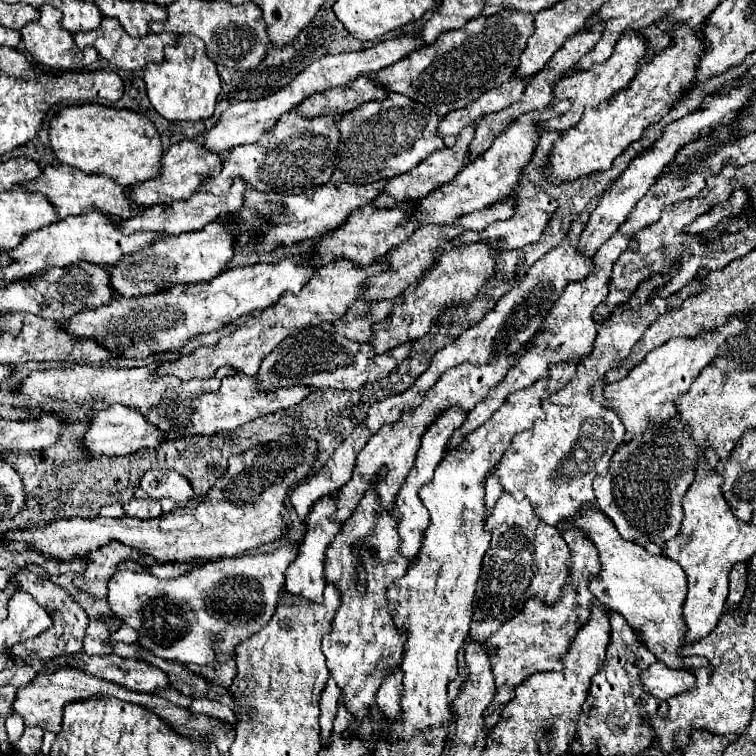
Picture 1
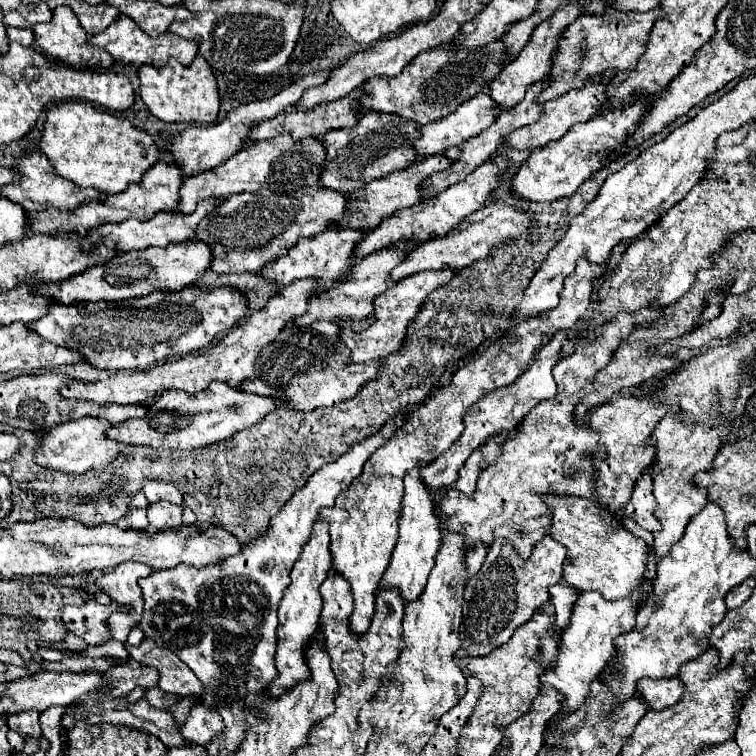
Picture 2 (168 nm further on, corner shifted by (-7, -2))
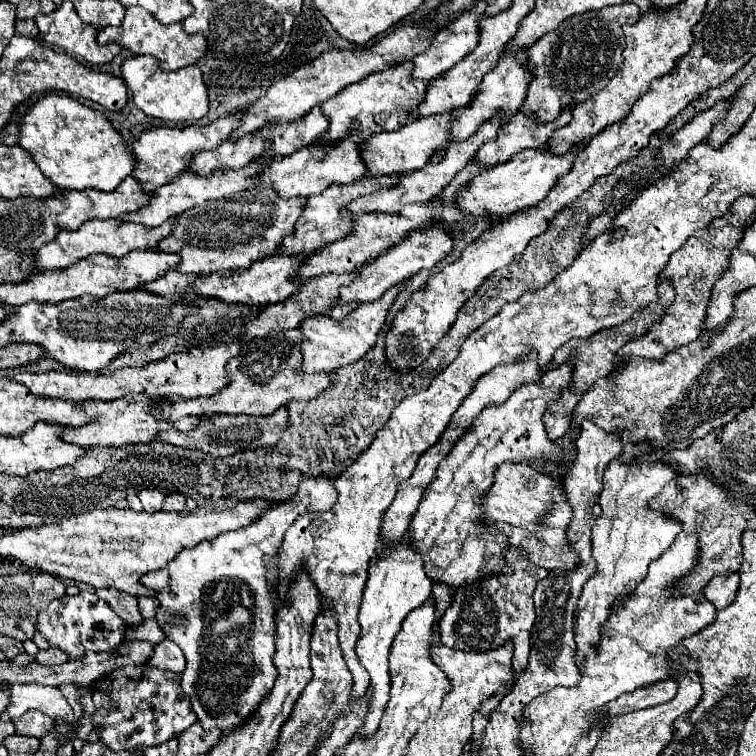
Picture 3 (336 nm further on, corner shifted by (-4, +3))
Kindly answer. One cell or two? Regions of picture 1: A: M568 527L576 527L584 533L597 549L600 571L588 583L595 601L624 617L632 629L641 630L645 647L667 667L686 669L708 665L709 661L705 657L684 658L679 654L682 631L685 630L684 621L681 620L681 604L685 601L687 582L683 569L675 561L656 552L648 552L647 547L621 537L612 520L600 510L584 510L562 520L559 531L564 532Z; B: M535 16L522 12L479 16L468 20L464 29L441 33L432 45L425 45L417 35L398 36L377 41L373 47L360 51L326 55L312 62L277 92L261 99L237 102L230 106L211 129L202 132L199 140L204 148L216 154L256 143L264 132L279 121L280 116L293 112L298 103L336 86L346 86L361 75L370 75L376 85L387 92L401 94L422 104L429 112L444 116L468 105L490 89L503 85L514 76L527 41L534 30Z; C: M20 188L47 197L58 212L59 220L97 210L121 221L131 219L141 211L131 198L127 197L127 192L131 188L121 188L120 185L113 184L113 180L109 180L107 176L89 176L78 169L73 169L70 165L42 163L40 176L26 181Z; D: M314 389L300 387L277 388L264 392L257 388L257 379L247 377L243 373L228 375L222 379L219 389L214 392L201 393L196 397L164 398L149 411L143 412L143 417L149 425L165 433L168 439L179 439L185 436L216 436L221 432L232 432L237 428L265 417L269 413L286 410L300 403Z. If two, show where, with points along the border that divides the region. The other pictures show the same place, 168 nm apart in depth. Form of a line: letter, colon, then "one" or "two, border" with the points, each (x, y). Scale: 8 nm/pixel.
A: one
B: two, border (423, 46), (421, 45), (402, 59), (370, 75)
C: one
D: one

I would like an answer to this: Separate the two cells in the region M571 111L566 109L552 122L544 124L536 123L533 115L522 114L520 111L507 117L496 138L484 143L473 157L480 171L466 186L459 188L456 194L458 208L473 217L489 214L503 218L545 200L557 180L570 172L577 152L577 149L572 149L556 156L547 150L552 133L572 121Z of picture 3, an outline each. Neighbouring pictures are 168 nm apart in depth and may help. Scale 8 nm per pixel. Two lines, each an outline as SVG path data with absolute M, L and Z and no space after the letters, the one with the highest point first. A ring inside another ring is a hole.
M566 109L552 122L544 124L536 123L533 115L518 111L507 117L495 139L488 140L478 149L473 162L480 168L490 168L508 162L522 150L547 147L552 133L572 121L571 111Z
M545 148L527 149L516 154L502 164L490 168L480 168L466 186L462 186L456 194L456 204L464 214L478 217L489 214L503 218L526 210L545 200L550 190L561 176L570 172L577 149L572 149L561 156L552 155Z

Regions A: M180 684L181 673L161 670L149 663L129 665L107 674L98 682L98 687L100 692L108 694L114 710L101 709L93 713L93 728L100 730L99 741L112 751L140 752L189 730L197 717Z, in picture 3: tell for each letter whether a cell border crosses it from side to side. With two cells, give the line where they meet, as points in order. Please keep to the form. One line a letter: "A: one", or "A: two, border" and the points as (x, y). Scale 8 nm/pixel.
A: one

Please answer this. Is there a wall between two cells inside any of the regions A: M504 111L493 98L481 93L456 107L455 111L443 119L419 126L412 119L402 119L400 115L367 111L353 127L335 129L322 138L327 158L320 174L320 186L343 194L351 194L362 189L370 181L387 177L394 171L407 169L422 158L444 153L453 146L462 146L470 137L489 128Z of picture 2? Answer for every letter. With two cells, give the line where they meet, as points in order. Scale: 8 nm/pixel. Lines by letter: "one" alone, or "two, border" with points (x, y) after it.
A: two, border (420, 126), (417, 129), (419, 135), (413, 144), (415, 154), (421, 158)

